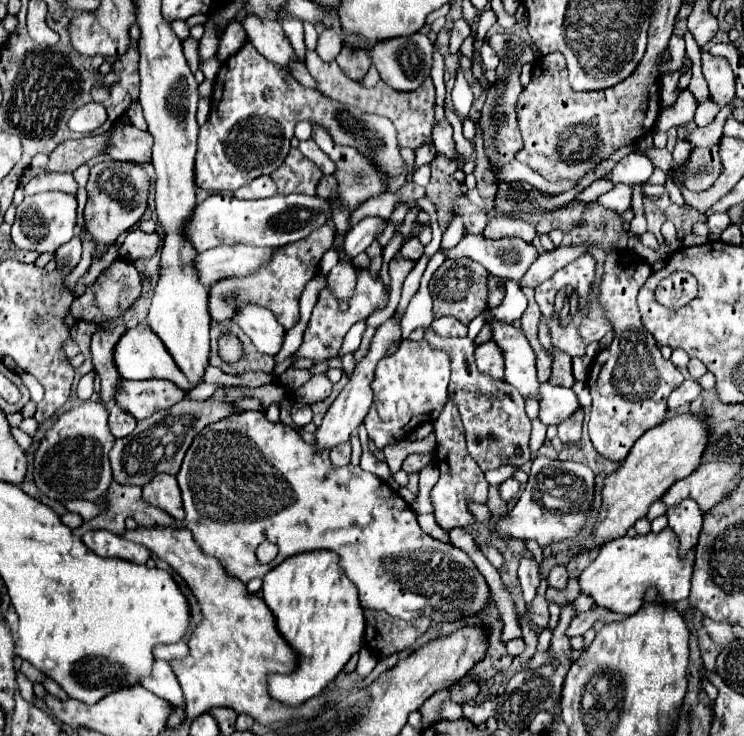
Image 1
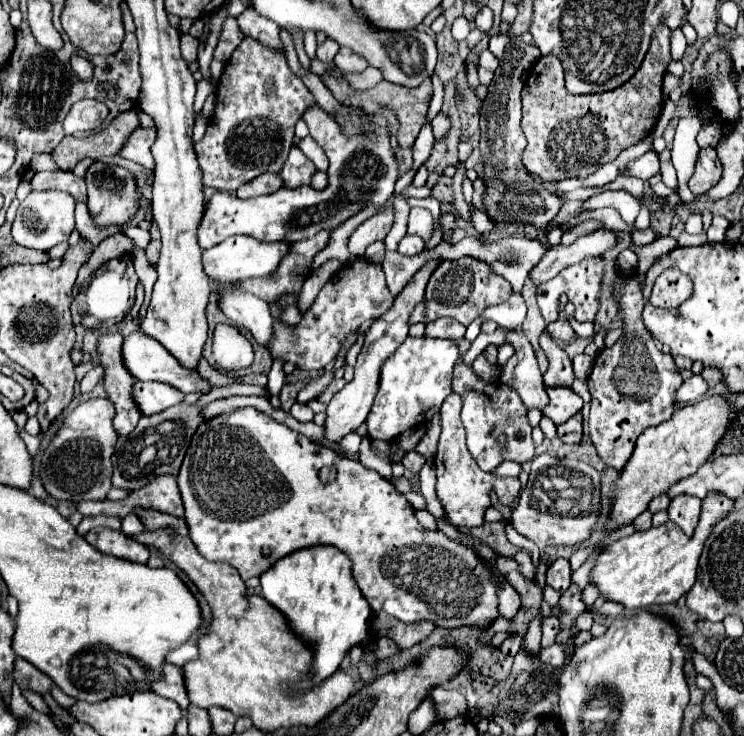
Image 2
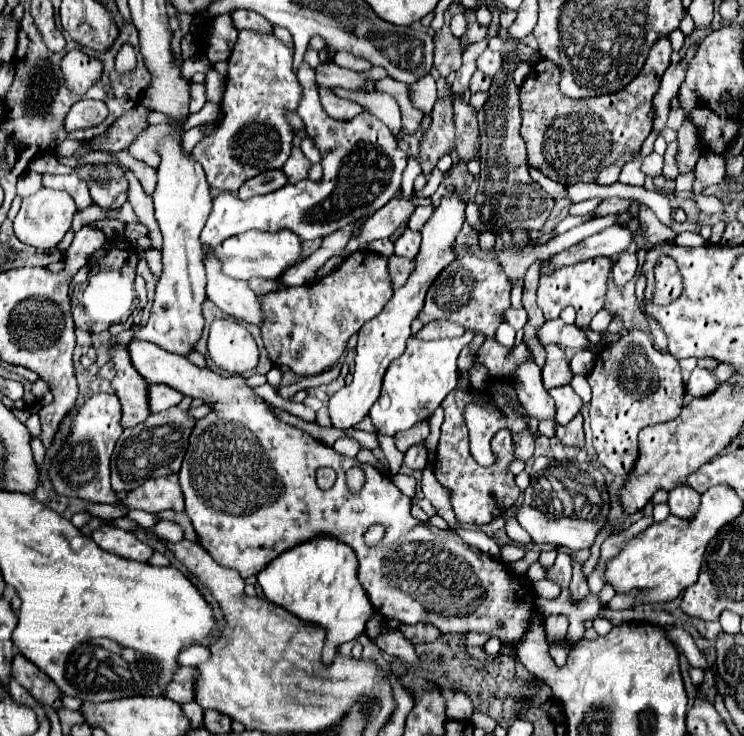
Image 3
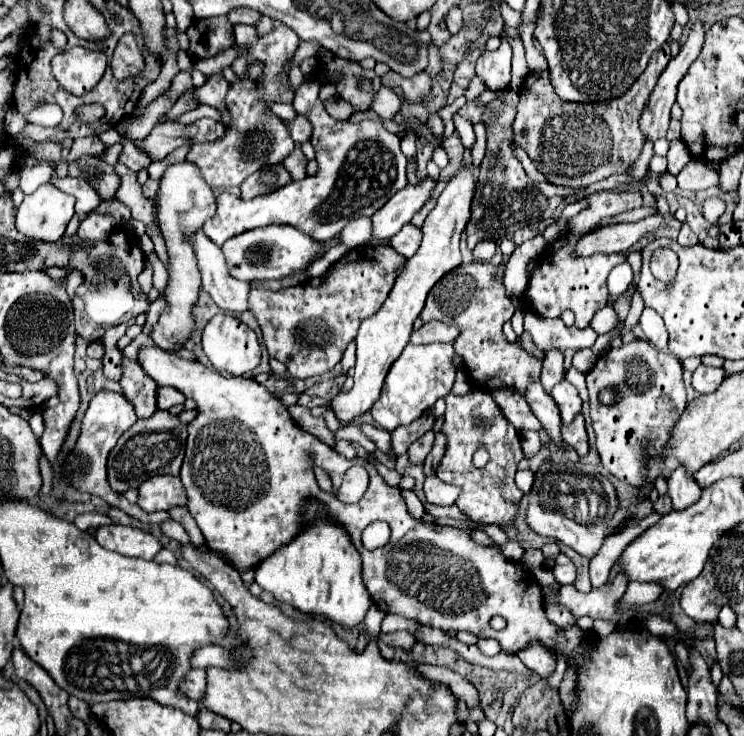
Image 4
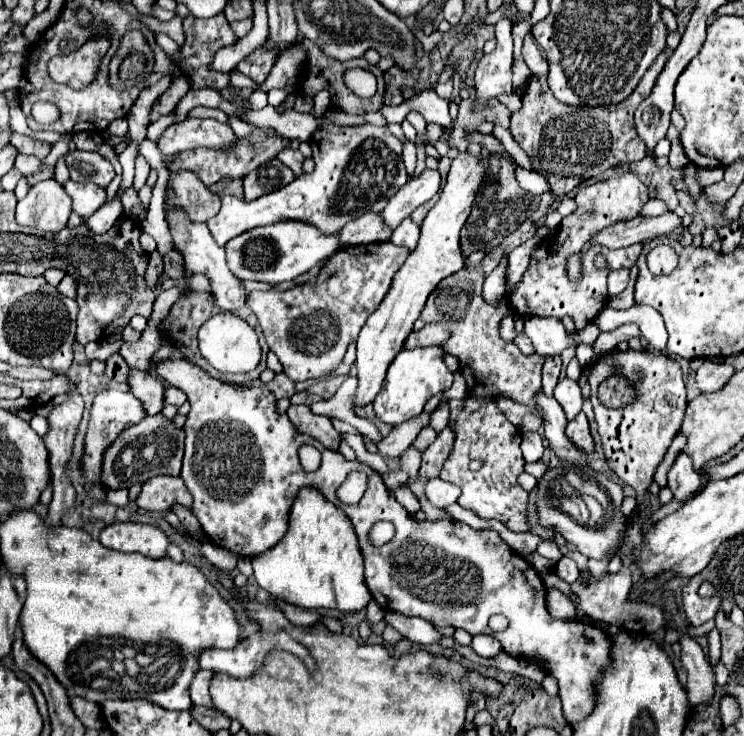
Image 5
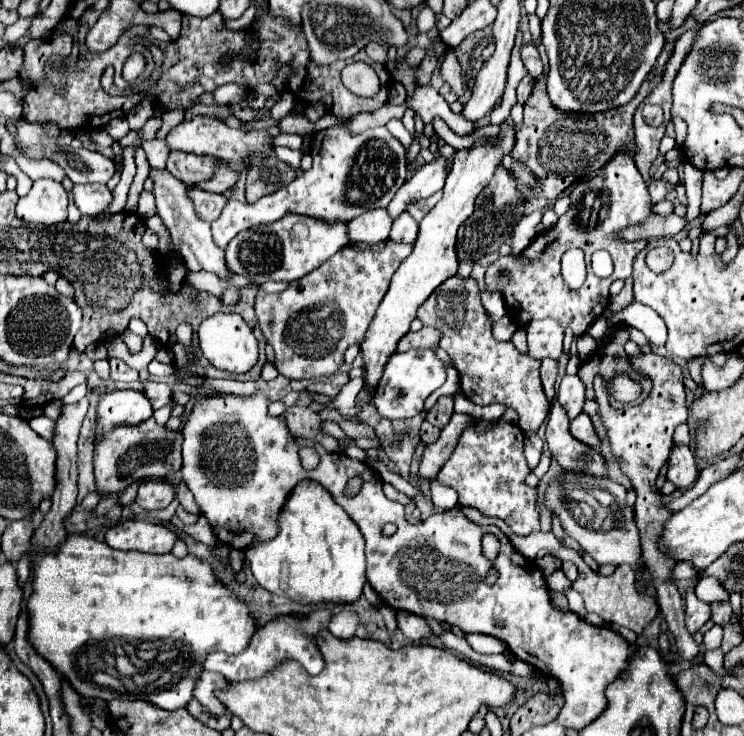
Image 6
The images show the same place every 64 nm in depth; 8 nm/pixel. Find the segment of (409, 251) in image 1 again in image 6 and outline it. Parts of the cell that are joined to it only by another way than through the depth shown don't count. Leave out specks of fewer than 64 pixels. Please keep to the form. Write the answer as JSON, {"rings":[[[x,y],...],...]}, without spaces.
{"rings":[[[402,212],[390,230],[390,238],[396,242],[414,242],[418,234],[418,224],[414,222],[414,218],[408,212]]]}

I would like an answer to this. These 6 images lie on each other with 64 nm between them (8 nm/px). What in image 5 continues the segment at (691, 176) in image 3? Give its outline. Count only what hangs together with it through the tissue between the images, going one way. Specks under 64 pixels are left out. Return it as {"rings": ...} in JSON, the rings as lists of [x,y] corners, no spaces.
{"rings":[[[698,168],[698,176],[700,176],[700,184],[706,186],[706,184],[712,184],[712,182],[720,182],[722,176],[724,176],[724,170],[722,168]]]}

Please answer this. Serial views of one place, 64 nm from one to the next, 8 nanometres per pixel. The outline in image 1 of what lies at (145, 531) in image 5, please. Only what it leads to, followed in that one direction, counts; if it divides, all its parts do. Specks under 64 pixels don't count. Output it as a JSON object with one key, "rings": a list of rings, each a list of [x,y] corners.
{"rings":[[[90,530],[82,536],[82,542],[96,552],[98,556],[110,556],[110,558],[124,558],[128,562],[146,564],[150,558],[150,550],[142,544],[134,544],[126,540],[124,536],[118,536],[108,530]]]}

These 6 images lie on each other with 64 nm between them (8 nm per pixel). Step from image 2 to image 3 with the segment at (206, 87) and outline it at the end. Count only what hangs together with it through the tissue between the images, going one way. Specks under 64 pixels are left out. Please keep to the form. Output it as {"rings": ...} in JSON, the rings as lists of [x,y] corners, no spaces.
{"rings":[[[205,83],[191,84],[191,98],[190,98],[190,111],[191,113],[196,113],[201,110],[201,108],[206,103],[206,94],[205,94]]]}

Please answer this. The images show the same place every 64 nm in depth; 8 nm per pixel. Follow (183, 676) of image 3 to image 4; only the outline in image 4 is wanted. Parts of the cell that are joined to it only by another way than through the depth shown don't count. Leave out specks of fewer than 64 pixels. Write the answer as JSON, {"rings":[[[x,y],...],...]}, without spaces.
{"rings":[[[192,668],[188,672],[188,676],[184,678],[184,684],[182,684],[182,692],[190,698],[190,700],[204,700],[204,694],[206,694],[206,672],[202,668]]]}

